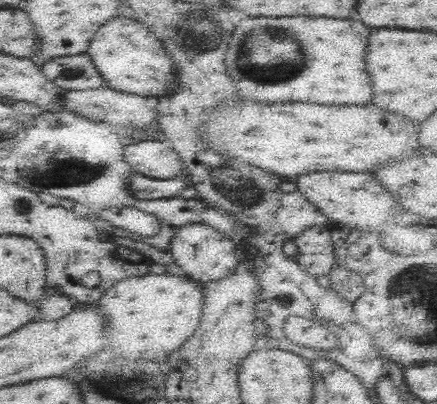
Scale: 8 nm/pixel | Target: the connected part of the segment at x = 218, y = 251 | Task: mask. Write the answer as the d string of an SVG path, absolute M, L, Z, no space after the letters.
M203 222L184 223L181 227L176 227L162 259L165 261L164 266L172 270L179 269L182 275L200 284L229 275L229 270L237 263L230 238Z

